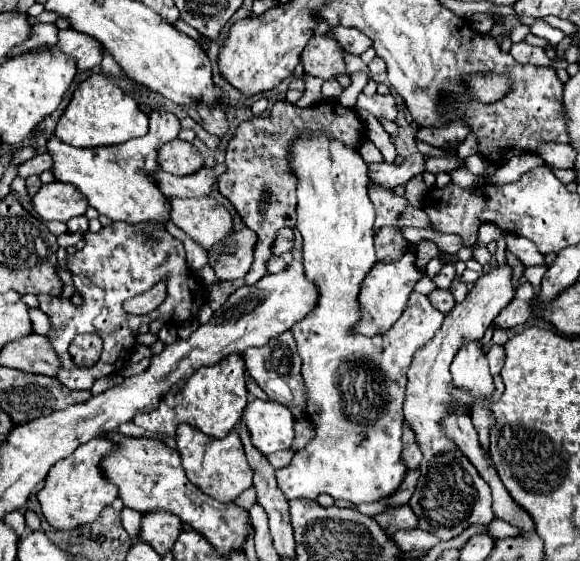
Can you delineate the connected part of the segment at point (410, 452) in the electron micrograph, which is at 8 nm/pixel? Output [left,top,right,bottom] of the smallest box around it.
[402,423,422,469]

